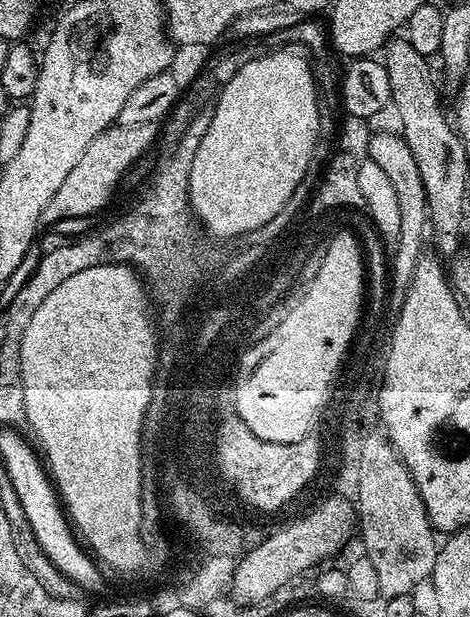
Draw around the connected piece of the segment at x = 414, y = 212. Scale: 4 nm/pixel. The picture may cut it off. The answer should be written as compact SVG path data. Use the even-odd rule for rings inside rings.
M373 132L368 144L367 160L378 163L382 171L386 171L390 184L398 198L398 211L402 224L398 227L398 235L394 242L396 254L390 257L390 301L398 307L404 301L404 292L408 290L410 279L414 275L414 267L425 250L426 234L429 232L428 208L426 207L426 187L422 187L422 175L418 175L418 163L414 163L414 155L410 155L410 147L403 136L394 133Z

